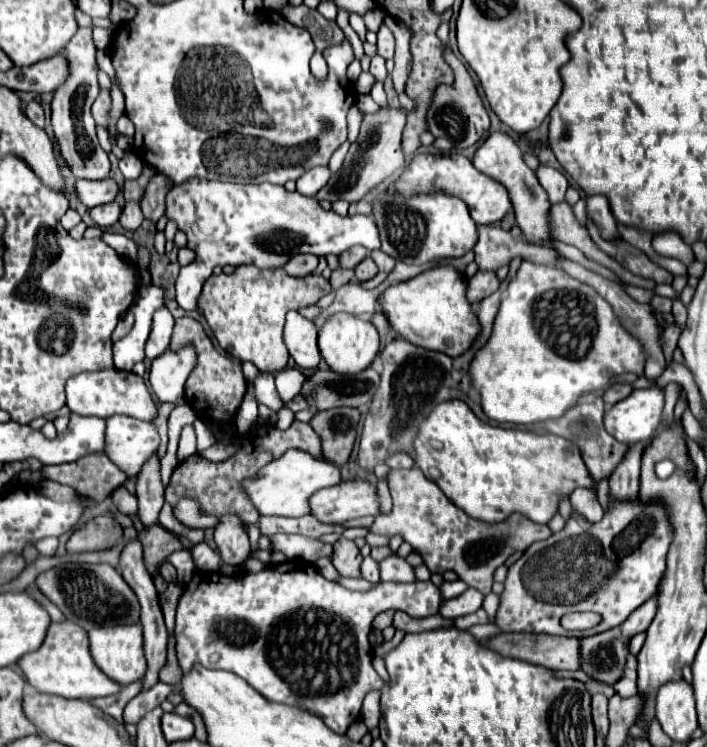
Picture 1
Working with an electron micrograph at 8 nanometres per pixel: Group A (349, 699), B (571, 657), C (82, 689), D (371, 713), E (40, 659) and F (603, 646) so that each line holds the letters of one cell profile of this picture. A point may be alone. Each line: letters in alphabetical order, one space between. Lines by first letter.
A
B
C E
D
F

